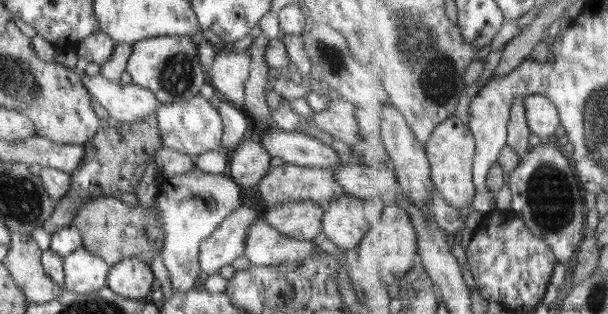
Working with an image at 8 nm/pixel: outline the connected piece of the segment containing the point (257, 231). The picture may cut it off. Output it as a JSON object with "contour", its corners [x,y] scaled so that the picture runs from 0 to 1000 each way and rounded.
{"contour":[[[424,701],[421,713],[410,720],[400,815],[408,822],[414,844],[441,850],[515,822],[525,793],[516,764],[472,755],[439,707]]]}

